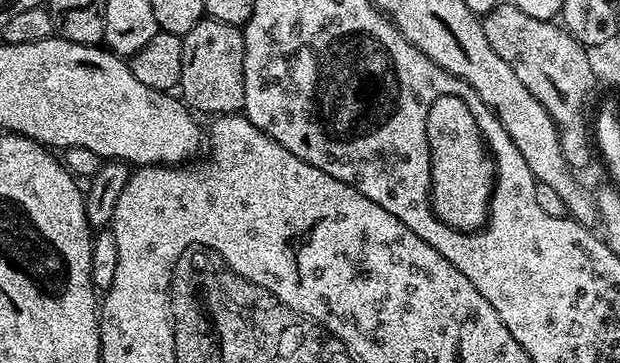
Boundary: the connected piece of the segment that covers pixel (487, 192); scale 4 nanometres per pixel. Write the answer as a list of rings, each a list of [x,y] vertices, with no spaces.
[[[440,96],[427,112],[427,139],[431,151],[432,209],[436,217],[461,233],[473,233],[487,224],[495,185],[495,165],[477,121],[456,96]]]

